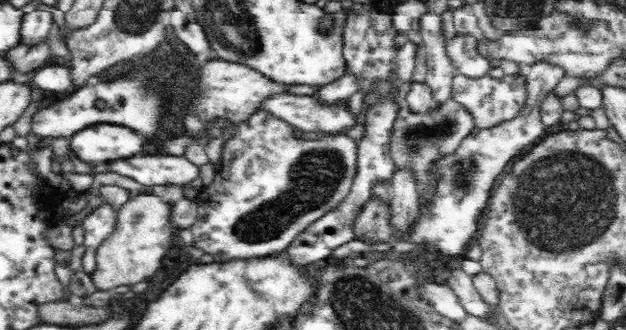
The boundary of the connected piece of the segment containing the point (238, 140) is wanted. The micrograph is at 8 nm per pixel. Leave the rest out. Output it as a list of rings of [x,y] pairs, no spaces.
[[[262,109],[250,115],[248,120],[234,125],[235,135],[230,137],[223,144],[222,165],[218,169],[213,182],[208,187],[200,187],[195,200],[198,203],[198,214],[196,222],[190,227],[193,232],[193,245],[196,248],[202,248],[206,254],[214,256],[216,262],[225,263],[236,259],[255,259],[265,256],[282,254],[284,248],[296,238],[298,232],[302,232],[310,222],[318,220],[324,216],[324,212],[333,211],[338,204],[344,200],[344,197],[350,192],[354,174],[356,174],[356,140],[348,137],[346,134],[327,134],[319,139],[303,139],[295,134],[296,128],[284,120],[274,117],[268,111]]]

